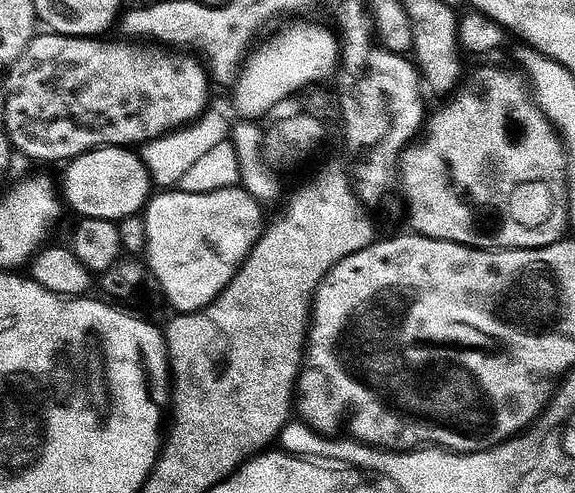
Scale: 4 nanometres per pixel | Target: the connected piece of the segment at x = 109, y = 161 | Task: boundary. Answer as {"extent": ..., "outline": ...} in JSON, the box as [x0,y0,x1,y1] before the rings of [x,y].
{"extent":[64,147,155,223],"outline":[[[99,147],[72,160],[65,169],[64,202],[68,206],[70,203],[79,216],[86,219],[99,218],[117,223],[132,215],[141,215],[155,191],[153,178],[142,156],[127,147]]]}

